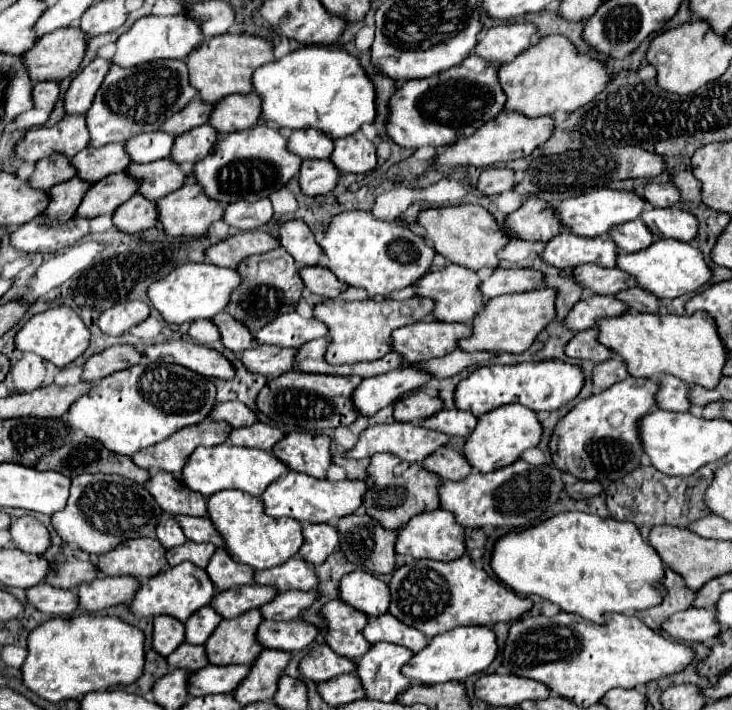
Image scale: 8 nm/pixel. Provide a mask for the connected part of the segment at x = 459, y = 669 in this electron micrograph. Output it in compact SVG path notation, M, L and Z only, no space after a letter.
M461 626L445 634L433 636L429 644L417 652L405 666L403 674L415 684L443 684L449 681L463 681L473 674L483 672L497 658L499 644L497 636L489 626Z

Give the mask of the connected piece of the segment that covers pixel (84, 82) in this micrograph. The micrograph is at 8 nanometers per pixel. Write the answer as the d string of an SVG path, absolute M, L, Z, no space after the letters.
M95 58L87 68L83 68L71 80L71 84L65 92L65 98L63 98L65 114L85 114L89 110L93 96L99 90L107 70L109 70L109 60Z

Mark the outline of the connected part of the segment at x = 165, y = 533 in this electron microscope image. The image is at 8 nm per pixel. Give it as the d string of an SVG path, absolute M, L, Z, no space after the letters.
M167 516L159 522L157 526L157 538L165 548L173 548L173 546L181 546L187 538L183 536L183 530L179 528L179 522L173 516Z

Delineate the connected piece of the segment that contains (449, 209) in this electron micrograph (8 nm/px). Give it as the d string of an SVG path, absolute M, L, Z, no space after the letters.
M459 204L459 206L441 206L441 208L429 208L421 212L419 224L425 228L425 238L431 240L433 248L451 260L453 264L471 268L471 270L481 270L489 268L495 270L499 266L499 252L507 246L507 236L499 232L499 222L495 216L475 204Z

